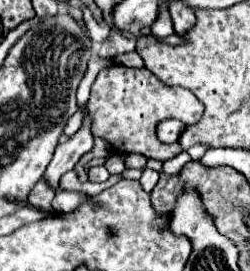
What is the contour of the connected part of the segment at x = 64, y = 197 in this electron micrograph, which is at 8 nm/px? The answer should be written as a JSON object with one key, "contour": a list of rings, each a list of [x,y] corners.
{"contour":[[[62,190],[60,194],[55,195],[52,206],[58,214],[65,214],[72,212],[86,200],[88,200],[88,194],[84,194],[84,192]]]}

